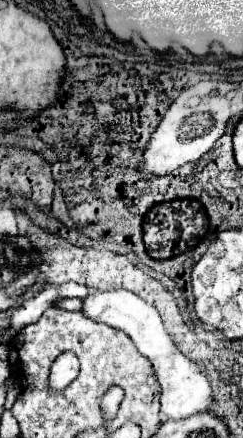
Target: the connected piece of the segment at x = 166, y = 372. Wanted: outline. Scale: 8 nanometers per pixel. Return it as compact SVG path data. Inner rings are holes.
M116 289L116 291L90 291L90 295L84 299L84 311L86 317L108 323L110 327L116 327L124 331L134 345L144 353L144 357L150 359L150 363L156 369L156 377L162 387L160 395L160 413L164 413L168 419L182 419L190 417L194 413L202 411L212 411L214 395L208 379L200 371L200 367L184 355L168 335L158 311L154 305L142 301L138 295L126 291L126 289Z

